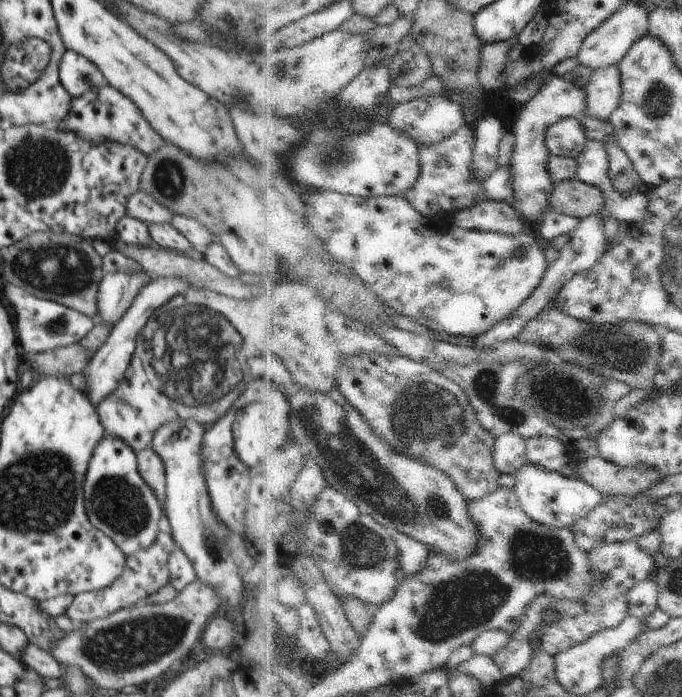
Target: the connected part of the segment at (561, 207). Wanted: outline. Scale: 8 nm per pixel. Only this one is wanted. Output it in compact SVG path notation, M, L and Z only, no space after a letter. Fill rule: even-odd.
M570 179L556 186L551 199L554 211L585 219L605 208L605 192L599 186L581 179Z

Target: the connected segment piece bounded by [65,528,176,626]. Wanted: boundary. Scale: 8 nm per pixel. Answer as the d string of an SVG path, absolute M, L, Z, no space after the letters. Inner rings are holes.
M163 528L148 548L125 557L125 565L118 579L107 587L101 588L100 591L75 595L65 614L75 626L80 626L82 623L110 616L119 609L140 604L169 582L170 575L167 562L174 548L176 548L176 542L172 534L168 529Z

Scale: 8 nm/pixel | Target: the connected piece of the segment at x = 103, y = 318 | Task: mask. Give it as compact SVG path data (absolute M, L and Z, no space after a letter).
M125 271L103 276L97 292L97 307L100 322L116 326L122 315L132 306L138 291L150 282L144 271L136 273Z

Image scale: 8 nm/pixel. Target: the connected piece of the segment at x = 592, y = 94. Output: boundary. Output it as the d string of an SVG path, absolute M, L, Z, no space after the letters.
M614 65L595 70L586 89L588 91L587 109L584 113L580 113L578 118L581 121L586 117L610 120L620 108L625 94L621 66Z

